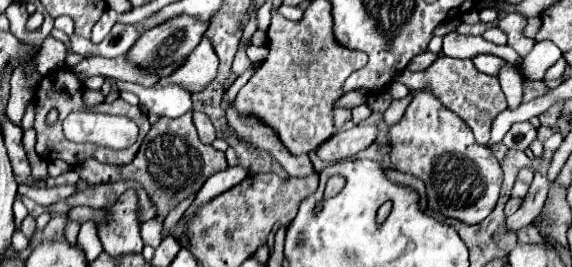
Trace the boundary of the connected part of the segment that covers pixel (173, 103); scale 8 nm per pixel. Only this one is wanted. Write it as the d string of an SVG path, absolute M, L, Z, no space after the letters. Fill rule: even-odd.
M106 77L106 82L111 86L116 86L120 91L136 93L140 97L140 107L146 109L146 113L166 115L166 117L180 117L180 115L184 115L192 109L190 93L184 87L178 87L178 85L146 89L142 85L110 79L110 77Z

